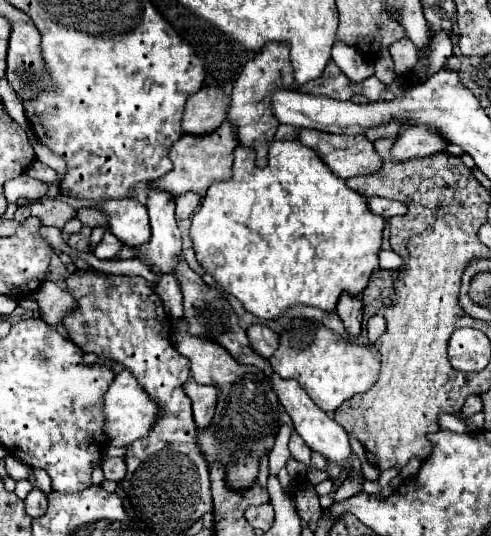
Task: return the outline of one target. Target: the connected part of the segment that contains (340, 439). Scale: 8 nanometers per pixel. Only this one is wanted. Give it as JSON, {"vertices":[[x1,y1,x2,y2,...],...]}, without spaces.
{"vertices":[[272,374,272,388,274,388,274,392,278,394,280,404,282,404,282,406,286,408,286,412,290,414,296,432,300,434,300,438,302,438,314,452,320,452,326,460,340,462,340,464,346,464,346,462,350,460,352,450,350,450,348,434,344,432,344,428,338,426,336,420,334,420,330,414,322,412,322,410,312,402,312,398,302,390,302,386,300,386,296,380,282,380,278,374]]}

